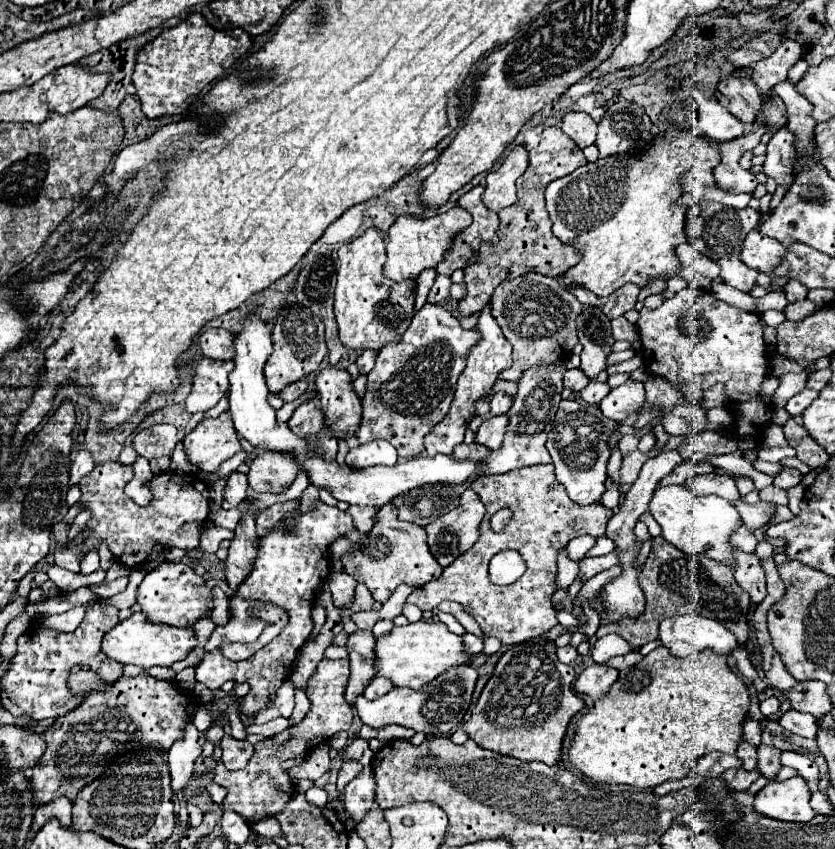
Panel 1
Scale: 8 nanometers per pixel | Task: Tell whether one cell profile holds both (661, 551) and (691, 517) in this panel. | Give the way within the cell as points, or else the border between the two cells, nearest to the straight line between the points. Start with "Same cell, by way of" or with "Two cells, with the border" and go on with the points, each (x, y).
Two cells, with the border (661, 536), (668, 543), (671, 543), (674, 547), (688, 555), (705, 555), (714, 561), (719, 561), (732, 567)

